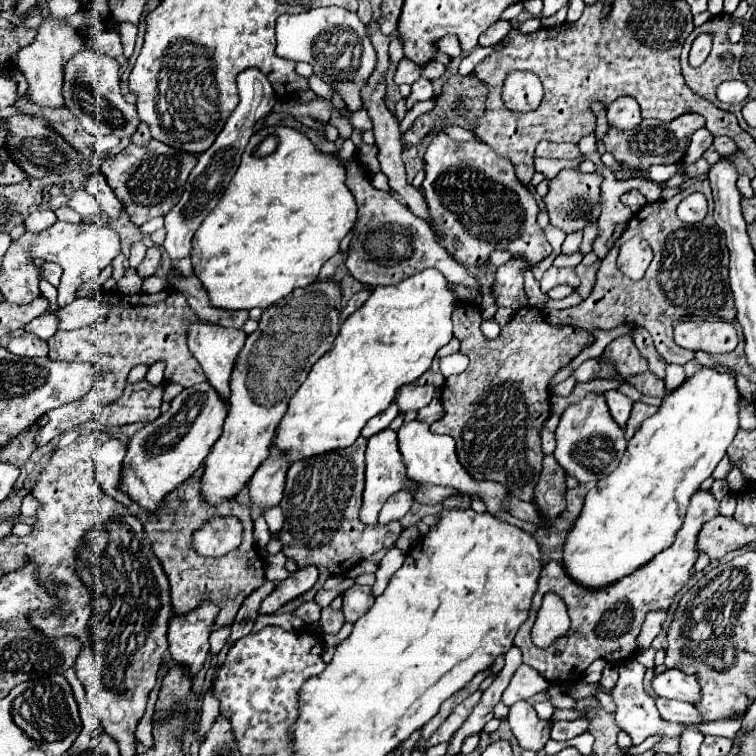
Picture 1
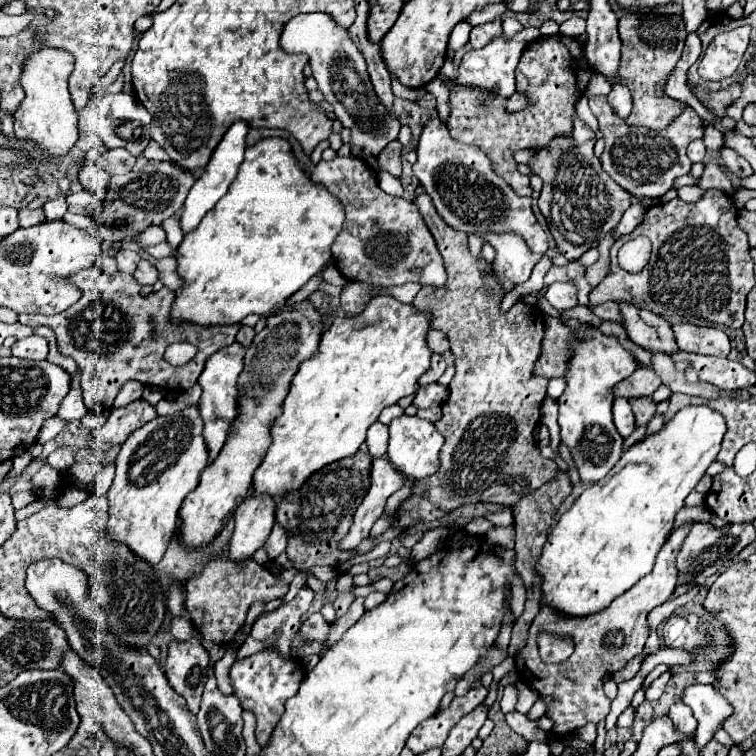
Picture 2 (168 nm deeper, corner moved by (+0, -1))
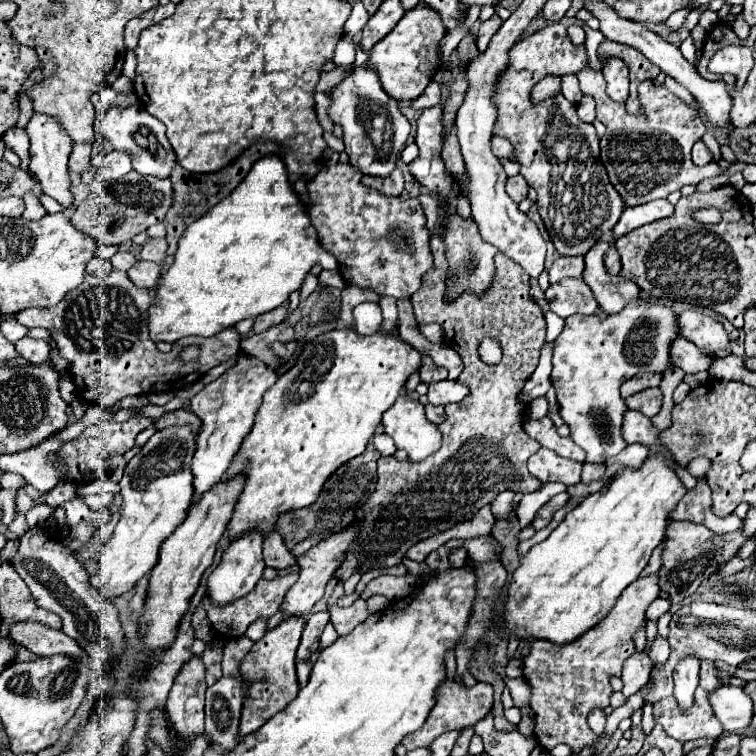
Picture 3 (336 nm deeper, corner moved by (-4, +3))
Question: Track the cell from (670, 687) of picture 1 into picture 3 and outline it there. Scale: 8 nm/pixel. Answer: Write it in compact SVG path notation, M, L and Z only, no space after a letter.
M725 684L723 688L717 688L711 692L711 706L715 712L715 718L723 724L725 732L741 732L749 726L753 716L753 702L745 694L743 688Z

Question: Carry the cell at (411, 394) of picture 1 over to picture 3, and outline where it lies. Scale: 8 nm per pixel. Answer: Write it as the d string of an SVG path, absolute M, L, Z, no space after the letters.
M443 380L443 382L433 382L429 386L429 402L433 406L445 406L451 402L461 402L465 396L469 394L469 388L459 384L459 382L451 382L451 380Z

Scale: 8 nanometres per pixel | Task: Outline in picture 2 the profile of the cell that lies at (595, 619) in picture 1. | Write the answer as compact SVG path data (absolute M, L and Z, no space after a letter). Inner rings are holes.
M693 522L681 524L677 530L671 532L667 538L665 546L659 552L659 558L655 562L655 568L651 574L641 578L633 588L629 588L625 594L617 596L611 606L607 606L603 612L591 614L591 616L563 616L555 608L549 608L549 604L543 604L539 614L535 616L531 628L529 628L529 638L525 648L515 656L517 662L517 672L527 682L531 688L535 688L541 696L551 694L555 700L547 706L547 716L555 722L553 732L559 736L571 736L577 728L589 724L589 722L601 722L605 720L609 712L611 700L603 692L603 676L613 674L615 670L621 670L627 666L637 654L643 652L645 640L649 636L649 626L647 626L647 614L651 608L667 602L679 580L679 570L677 570L677 554L687 538L687 532L691 530ZM541 630L553 632L553 634L563 634L563 636L573 636L575 638L575 654L571 654L569 660L553 666L543 666L539 652L537 652L537 634Z

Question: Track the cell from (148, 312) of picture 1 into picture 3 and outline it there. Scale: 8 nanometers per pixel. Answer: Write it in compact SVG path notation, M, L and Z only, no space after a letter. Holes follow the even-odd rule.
M93 258L87 264L85 280L79 288L65 294L65 298L49 308L29 308L19 312L15 318L23 326L39 326L49 330L51 338L59 346L61 358L67 360L73 384L87 404L109 408L127 396L181 390L183 386L201 378L207 370L221 362L237 356L239 334L235 328L215 334L207 340L201 336L189 336L173 344L169 354L157 350L155 342L147 336L147 308L149 294L143 288L135 288L125 272L111 268L107 260ZM187 346L199 346L201 354L185 362L179 358L181 350Z

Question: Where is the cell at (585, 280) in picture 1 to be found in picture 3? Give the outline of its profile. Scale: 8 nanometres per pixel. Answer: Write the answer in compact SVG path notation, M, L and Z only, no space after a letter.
M611 246L605 252L605 266L607 266L607 272L611 272L611 274L619 274L621 272L621 260L619 260L619 252L617 252L615 246Z

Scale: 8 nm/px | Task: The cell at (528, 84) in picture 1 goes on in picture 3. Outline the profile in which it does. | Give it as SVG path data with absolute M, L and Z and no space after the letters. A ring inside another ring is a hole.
M561 22L547 24L543 30L519 40L509 50L509 64L499 76L493 96L497 108L493 134L507 138L513 144L509 160L521 166L519 174L537 192L541 220L555 250L563 256L585 254L617 224L623 212L623 200L619 200L619 194L609 184L607 172L599 160L599 138L593 124L579 120L575 104L561 94L539 104L531 102L531 90L539 80L545 76L577 72L585 62L585 48L575 48L571 44L567 26ZM571 180L577 180L583 188L571 188Z

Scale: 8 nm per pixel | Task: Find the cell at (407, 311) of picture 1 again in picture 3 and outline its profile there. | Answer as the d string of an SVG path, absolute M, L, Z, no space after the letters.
M381 298L379 306L383 310L383 332L373 336L361 336L353 330L331 330L319 334L303 346L303 352L299 354L295 366L279 376L275 386L265 392L251 432L245 436L231 466L223 474L223 480L231 480L235 476L245 478L243 492L239 494L225 532L225 538L229 542L253 530L267 536L275 530L277 518L281 514L313 504L319 498L325 480L341 464L365 452L367 442L381 422L381 414L393 406L411 372L419 370L421 354L399 336L391 336L397 322L395 298Z

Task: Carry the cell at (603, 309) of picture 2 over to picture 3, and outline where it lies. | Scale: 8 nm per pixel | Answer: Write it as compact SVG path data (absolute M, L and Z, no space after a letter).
M559 256L549 270L549 282L555 284L567 276L581 276L581 272L583 272L583 256Z

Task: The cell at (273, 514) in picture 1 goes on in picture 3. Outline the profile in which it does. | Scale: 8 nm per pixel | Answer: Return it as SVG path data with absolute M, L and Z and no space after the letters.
M277 532L265 538L263 558L265 558L265 566L275 568L275 570L285 570L285 568L295 566L295 556L291 556L287 546L283 544L283 538Z

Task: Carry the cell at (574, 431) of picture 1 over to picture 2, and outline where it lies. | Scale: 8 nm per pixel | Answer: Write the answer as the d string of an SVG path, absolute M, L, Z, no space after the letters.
M565 320L565 324L577 330L577 336L583 340L573 344L575 352L571 356L569 370L565 372L567 388L559 398L561 442L571 448L571 458L581 480L593 484L605 478L615 462L623 456L623 438L619 436L611 416L613 386L631 376L639 364L633 354L619 346L615 336L603 336L597 328L591 330L579 320Z

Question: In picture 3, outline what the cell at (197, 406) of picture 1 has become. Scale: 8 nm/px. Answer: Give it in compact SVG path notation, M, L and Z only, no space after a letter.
M165 428L155 432L149 442L143 446L143 450L133 456L133 460L125 466L125 474L121 478L121 496L123 496L123 508L121 508L121 520L117 522L111 540L103 546L101 558L99 558L99 572L97 578L101 582L101 596L111 602L117 596L127 594L143 576L151 572L151 568L157 564L159 558L159 546L175 532L175 528L185 520L187 510L191 506L191 458L195 452L195 438L191 428Z

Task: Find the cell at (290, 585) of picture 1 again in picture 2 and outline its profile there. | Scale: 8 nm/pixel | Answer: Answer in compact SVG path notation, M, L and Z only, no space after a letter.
M303 586L291 602L285 602L279 608L275 608L273 612L265 612L255 620L255 624L251 628L253 638L265 640L267 636L277 634L279 640L271 646L279 648L279 652L283 652L283 656L289 656L289 644L291 644L295 632L299 630L301 616L307 612L311 600L313 600L313 590L309 586Z

